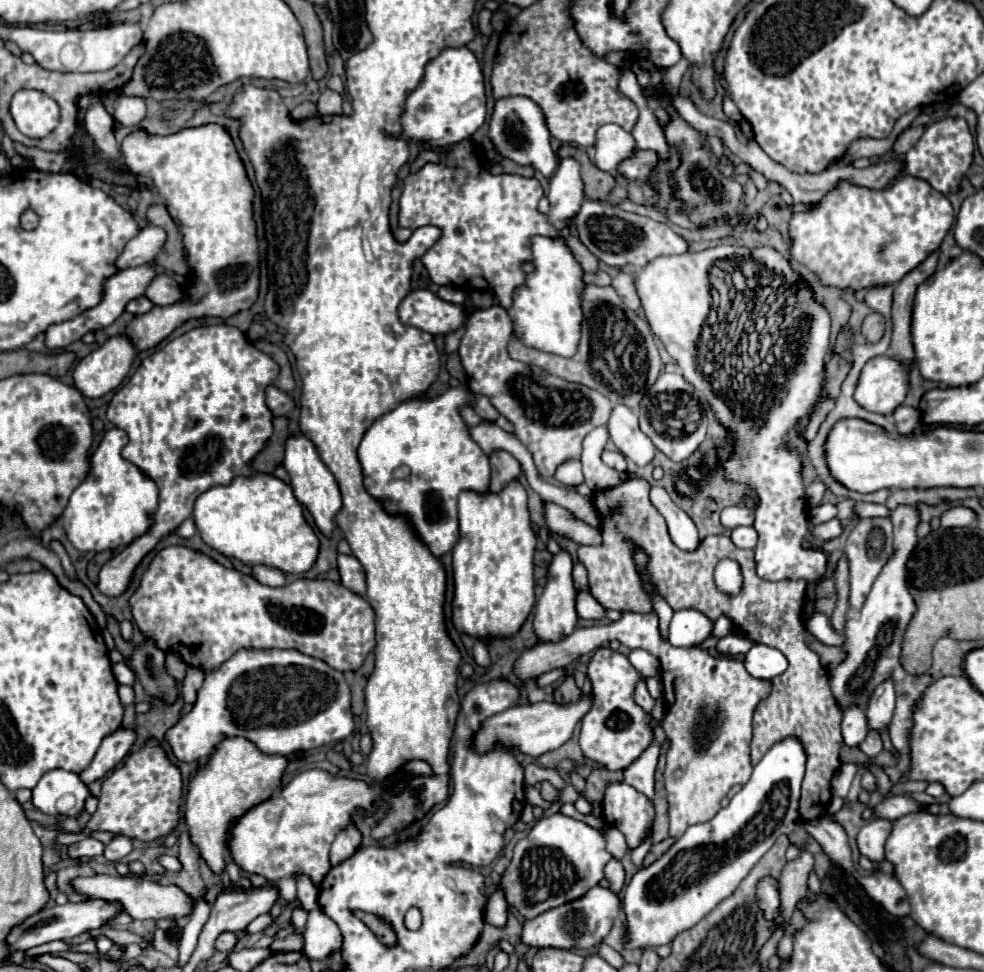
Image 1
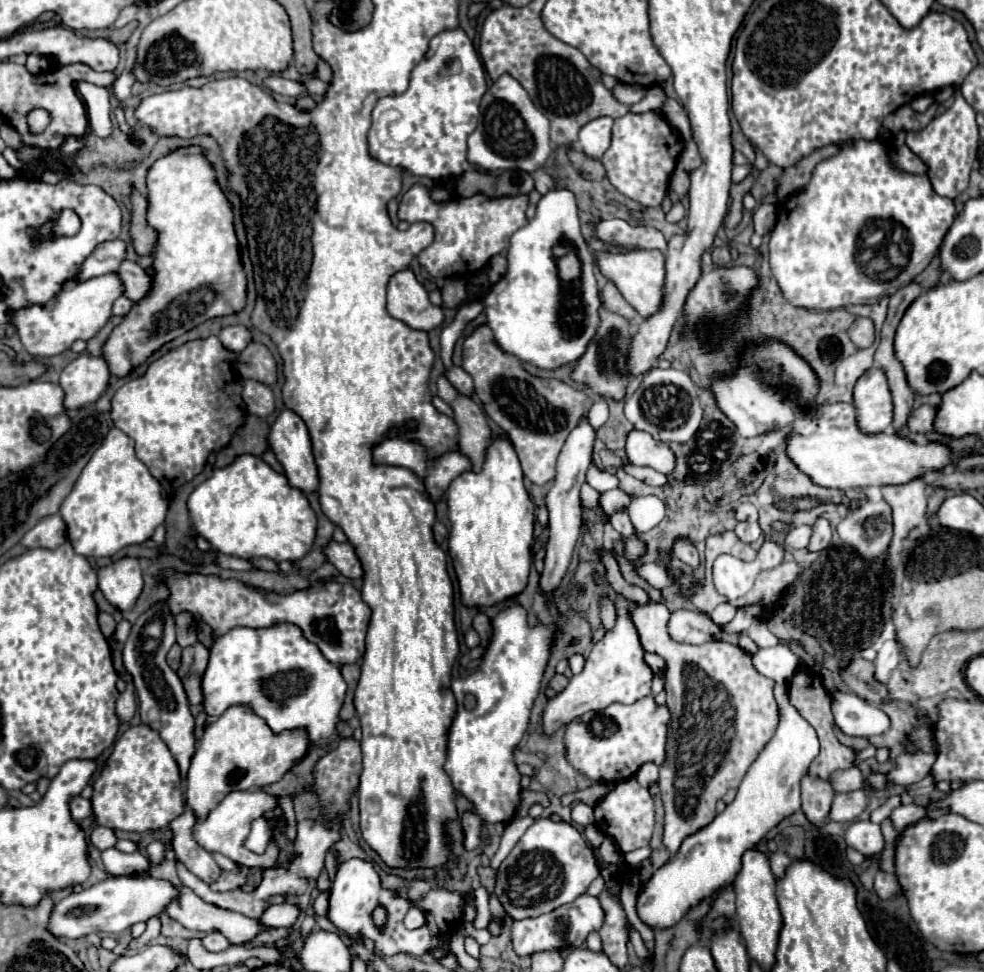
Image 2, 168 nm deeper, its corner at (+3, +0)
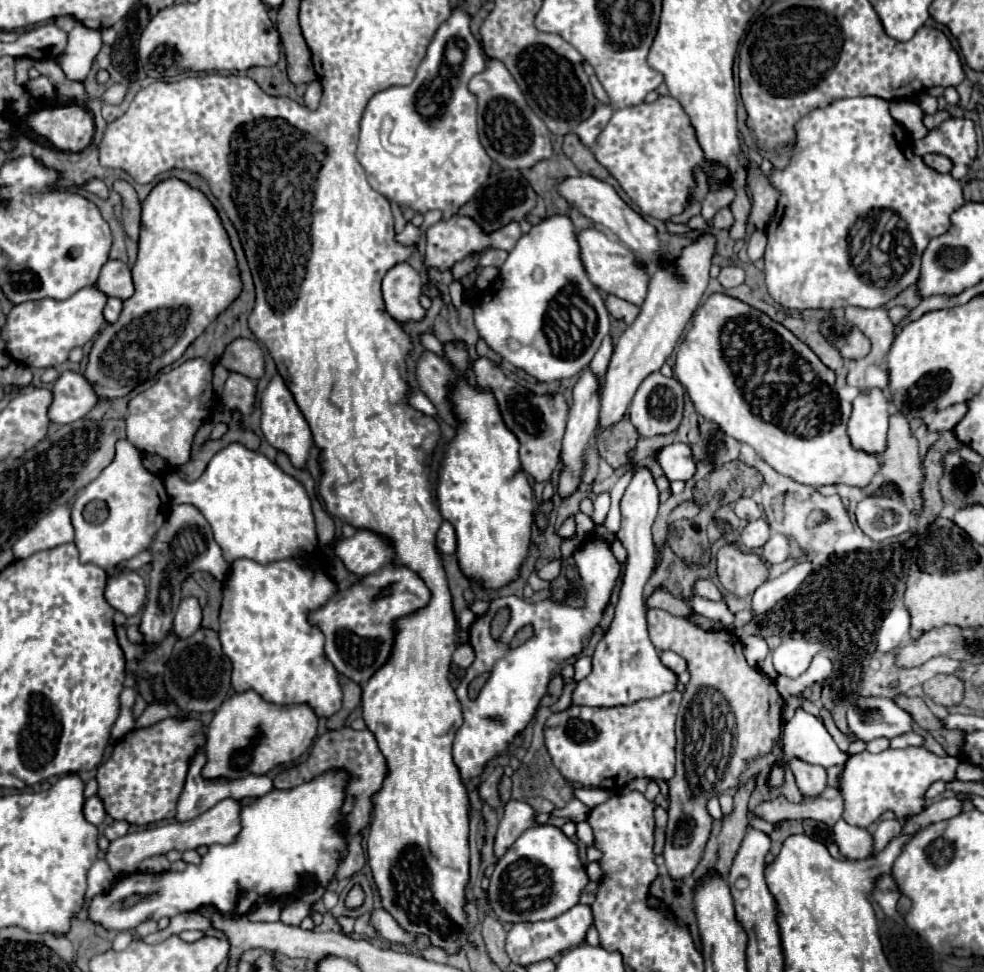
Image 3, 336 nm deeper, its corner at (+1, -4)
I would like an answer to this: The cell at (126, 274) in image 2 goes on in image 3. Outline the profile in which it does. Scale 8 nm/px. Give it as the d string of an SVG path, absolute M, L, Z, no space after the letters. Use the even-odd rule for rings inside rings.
M107 261L103 265L97 289L107 293L109 297L119 297L119 299L129 299L135 293L133 279L131 279L131 269L123 261Z

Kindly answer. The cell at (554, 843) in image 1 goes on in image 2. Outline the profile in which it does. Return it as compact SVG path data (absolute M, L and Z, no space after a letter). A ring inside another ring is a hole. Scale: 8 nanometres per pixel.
M541 817L535 819L535 823L523 833L523 837L495 871L495 895L509 917L539 917L561 905L573 903L587 891L589 883L597 875L599 867L595 865L595 855L585 837L571 823L555 823L547 817Z

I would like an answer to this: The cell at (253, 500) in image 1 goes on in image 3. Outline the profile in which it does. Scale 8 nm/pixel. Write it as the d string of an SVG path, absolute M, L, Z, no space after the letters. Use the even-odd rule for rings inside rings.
M231 443L229 447L221 449L211 463L207 465L205 473L193 481L185 483L177 471L169 471L165 475L165 489L171 495L173 503L189 503L197 507L203 517L209 521L213 537L217 545L223 549L223 557L227 563L233 563L239 557L247 557L259 563L271 563L281 559L297 559L311 555L317 547L318 539L315 533L315 519L311 509L311 499L305 491L305 487L291 475L283 473L273 461L269 461L265 455L257 451L249 451L241 443Z

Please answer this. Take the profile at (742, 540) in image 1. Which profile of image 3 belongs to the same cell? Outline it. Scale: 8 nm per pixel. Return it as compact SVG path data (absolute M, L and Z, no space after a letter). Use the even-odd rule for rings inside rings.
M763 519L749 521L741 531L741 543L749 549L757 549L757 547L763 547L767 543L769 535L771 535L769 525Z

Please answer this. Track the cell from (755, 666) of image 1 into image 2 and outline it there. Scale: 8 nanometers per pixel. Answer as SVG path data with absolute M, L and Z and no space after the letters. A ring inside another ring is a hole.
M777 645L753 653L753 665L761 675L773 679L777 685L787 685L789 677L801 669L803 661L787 645Z

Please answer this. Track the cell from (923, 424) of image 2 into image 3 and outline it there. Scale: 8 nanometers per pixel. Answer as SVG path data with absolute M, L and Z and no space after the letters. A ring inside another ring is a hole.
M957 403L957 405L951 405L951 407L945 407L941 411L937 411L933 415L933 419L927 423L927 431L933 431L933 433L943 433L943 431L949 431L953 429L959 419L963 417L963 413L967 411L965 403Z

